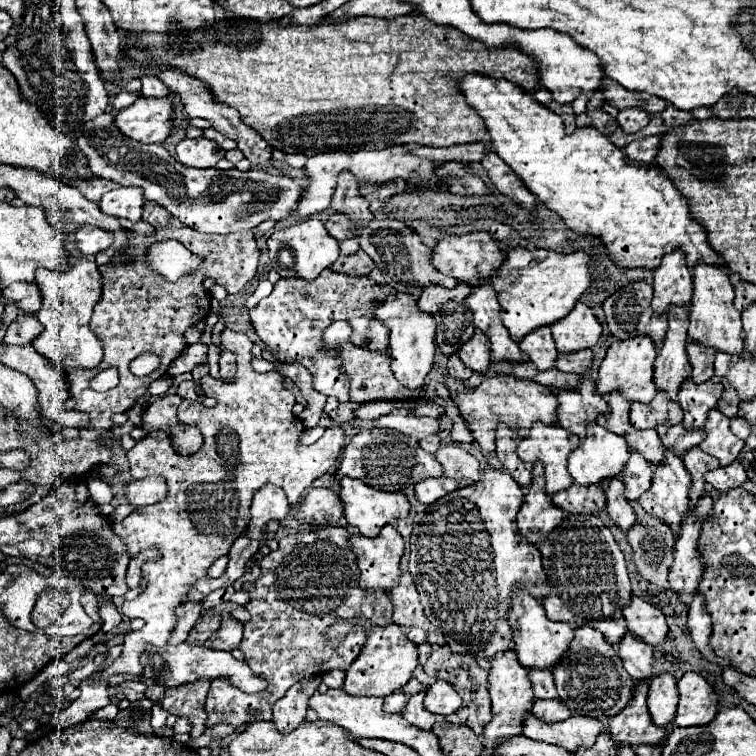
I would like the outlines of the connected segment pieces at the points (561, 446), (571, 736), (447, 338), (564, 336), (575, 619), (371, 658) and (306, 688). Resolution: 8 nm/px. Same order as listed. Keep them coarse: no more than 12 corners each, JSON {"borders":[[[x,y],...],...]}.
{"borders":[[[534,422],[518,442],[528,466],[544,464],[548,496],[572,484],[566,470],[580,438]],[[532,712],[522,722],[524,736],[574,752],[592,746],[606,726],[576,716],[544,722]],[[430,284],[418,308],[436,318],[444,356],[476,332],[464,302],[470,286]],[[578,302],[550,328],[558,352],[592,348],[602,324]],[[598,514],[536,544],[548,618],[616,644],[632,590]],[[400,624],[370,626],[344,678],[352,696],[388,696],[418,666]],[[320,676],[300,680],[274,704],[280,732],[296,728],[308,710]]]}

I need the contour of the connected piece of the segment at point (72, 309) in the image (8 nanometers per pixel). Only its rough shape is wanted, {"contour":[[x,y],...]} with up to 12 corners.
{"contour":[[96,262],[36,270],[44,330],[32,346],[62,372],[96,368]]}

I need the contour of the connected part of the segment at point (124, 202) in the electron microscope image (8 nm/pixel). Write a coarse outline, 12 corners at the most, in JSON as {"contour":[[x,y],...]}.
{"contour":[[118,186],[100,210],[138,222],[146,198],[140,186]]}

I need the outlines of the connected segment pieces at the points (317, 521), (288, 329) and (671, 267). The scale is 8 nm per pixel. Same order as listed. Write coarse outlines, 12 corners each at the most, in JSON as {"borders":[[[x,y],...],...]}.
{"borders":[[[312,488],[296,518],[334,526],[344,516],[338,492]],[[330,268],[280,278],[250,310],[280,362],[300,362],[314,388],[348,402],[350,382],[322,332],[388,348],[374,306],[392,288]],[[678,248],[654,270],[656,314],[688,306],[692,274]]]}

